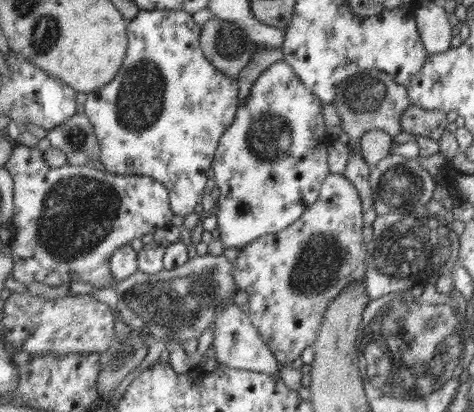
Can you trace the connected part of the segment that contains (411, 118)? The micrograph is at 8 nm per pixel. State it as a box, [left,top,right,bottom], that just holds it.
[401,104,447,141]

